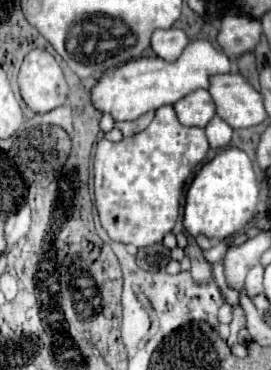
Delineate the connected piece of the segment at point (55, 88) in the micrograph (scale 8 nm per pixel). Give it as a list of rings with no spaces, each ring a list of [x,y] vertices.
[[[46,50],[26,54],[18,72],[18,86],[22,100],[34,112],[50,112],[62,106],[68,94],[62,68]]]

